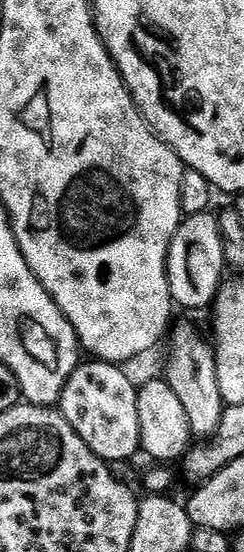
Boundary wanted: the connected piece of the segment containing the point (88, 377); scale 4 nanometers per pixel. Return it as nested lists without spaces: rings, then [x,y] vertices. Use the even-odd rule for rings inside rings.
[[[91,360],[89,364],[82,363],[78,365],[77,369],[72,372],[72,375],[68,379],[68,382],[64,386],[64,390],[61,392],[61,399],[59,401],[59,411],[66,421],[75,429],[76,433],[88,444],[88,448],[92,452],[104,460],[108,464],[124,463],[131,460],[131,456],[138,453],[140,449],[141,435],[139,434],[139,422],[138,422],[138,406],[137,406],[137,389],[136,383],[132,383],[130,378],[123,374],[124,369],[120,365],[109,364],[105,361]]]

